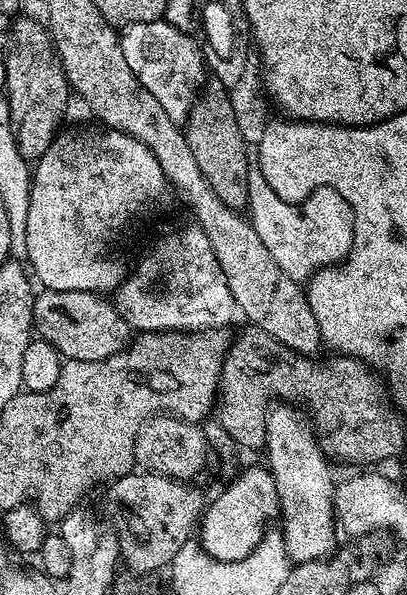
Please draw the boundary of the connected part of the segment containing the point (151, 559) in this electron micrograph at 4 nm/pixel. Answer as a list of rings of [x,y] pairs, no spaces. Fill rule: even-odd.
[[[129,473],[111,484],[112,499],[124,510],[124,535],[119,536],[122,563],[132,573],[160,571],[178,557],[178,549],[193,538],[206,510],[206,498],[191,482],[151,473]]]

